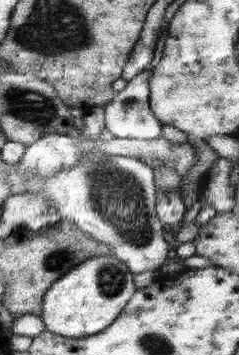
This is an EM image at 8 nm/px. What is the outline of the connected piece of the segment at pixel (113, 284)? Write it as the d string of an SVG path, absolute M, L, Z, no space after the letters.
M113 255L91 257L79 262L48 286L40 314L44 329L64 338L88 337L107 329L132 298L133 275L125 263Z

